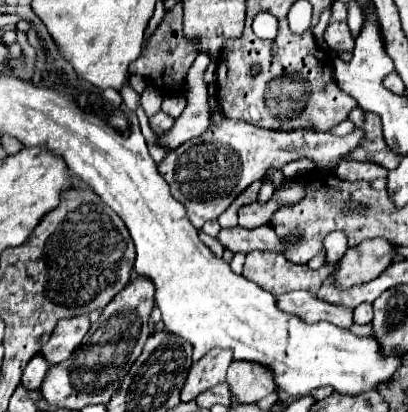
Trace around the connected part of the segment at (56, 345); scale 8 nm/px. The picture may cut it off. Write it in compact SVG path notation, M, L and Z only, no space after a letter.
M74 317L74 319L60 319L54 327L46 345L42 345L40 353L52 363L60 363L72 355L72 351L82 343L84 335L90 329L88 317Z

